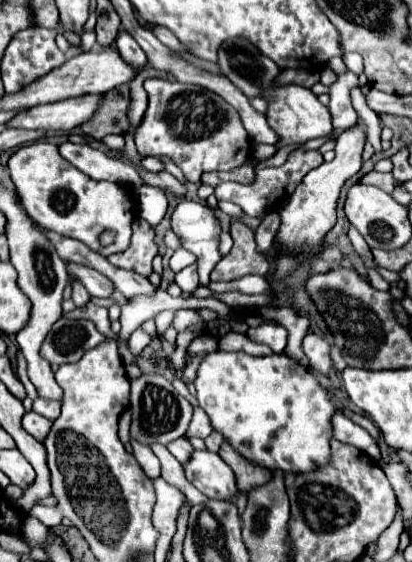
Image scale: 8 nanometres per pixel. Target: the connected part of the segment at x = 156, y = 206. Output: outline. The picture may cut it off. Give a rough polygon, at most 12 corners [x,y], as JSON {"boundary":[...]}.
{"boundary":[[135,189],[137,215],[153,227],[167,213],[165,191]]}

